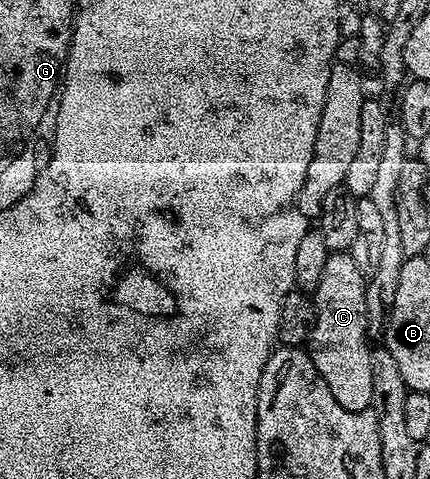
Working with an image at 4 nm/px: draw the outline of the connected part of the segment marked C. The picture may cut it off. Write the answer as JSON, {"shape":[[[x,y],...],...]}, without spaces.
{"shape":[[[329,252],[322,279],[318,279],[318,287],[314,291],[316,322],[308,336],[306,352],[314,367],[318,367],[318,375],[326,379],[330,395],[334,395],[346,411],[373,408],[373,346],[368,336],[367,294],[366,275],[358,271],[358,263],[354,263],[351,252]]]}

